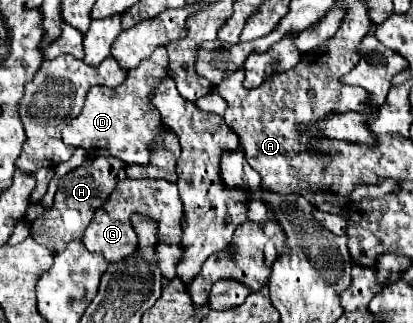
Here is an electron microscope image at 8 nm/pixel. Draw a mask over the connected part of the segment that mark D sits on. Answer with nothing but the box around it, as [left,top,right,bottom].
[63,45,171,165]

